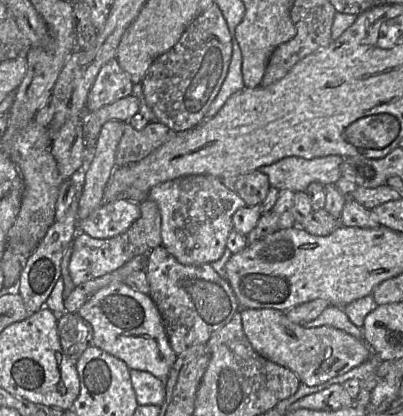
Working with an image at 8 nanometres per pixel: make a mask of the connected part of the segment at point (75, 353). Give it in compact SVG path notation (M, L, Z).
M65 313L57 316L59 316L57 329L62 350L70 359L77 361L91 346L92 326L77 313Z

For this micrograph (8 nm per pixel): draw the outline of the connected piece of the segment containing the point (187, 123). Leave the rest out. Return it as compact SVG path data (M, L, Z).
M213 3L187 26L175 46L153 61L142 80L146 103L155 114L157 122L175 132L184 132L206 121L206 113L227 76L231 56L232 37L220 8Z

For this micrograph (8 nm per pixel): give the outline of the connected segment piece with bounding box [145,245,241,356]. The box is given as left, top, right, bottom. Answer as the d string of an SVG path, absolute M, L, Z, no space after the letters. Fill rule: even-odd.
M163 245L150 250L147 256L148 295L160 313L169 344L177 356L192 346L206 344L215 331L240 312L230 284L211 264L181 264Z

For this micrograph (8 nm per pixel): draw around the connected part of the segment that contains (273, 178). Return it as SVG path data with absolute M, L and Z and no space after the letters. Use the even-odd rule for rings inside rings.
M337 155L305 159L297 156L283 158L273 164L262 166L258 171L267 175L270 186L279 190L306 192L312 182L327 186L341 178L340 166L344 158Z

